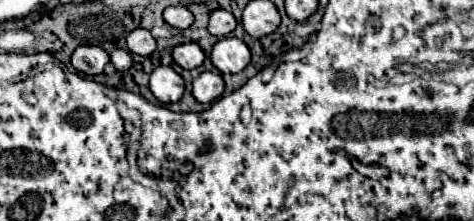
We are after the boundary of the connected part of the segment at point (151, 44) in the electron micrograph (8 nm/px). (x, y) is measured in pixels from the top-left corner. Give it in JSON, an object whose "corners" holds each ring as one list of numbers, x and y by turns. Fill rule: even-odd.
{"corners":[[146,28,132,30,128,34,126,42,128,42,128,50,134,54,140,54,140,56,150,56,156,50,156,40]]}

